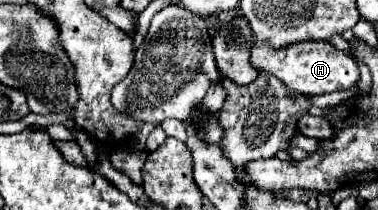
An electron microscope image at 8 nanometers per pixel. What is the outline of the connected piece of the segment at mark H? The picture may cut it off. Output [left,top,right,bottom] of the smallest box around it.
[251,42,359,94]

